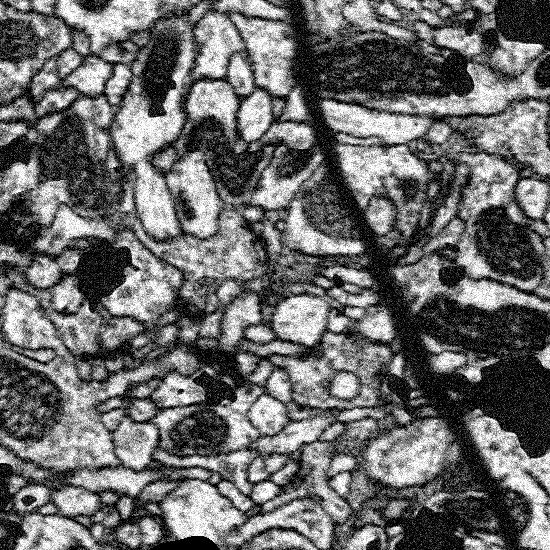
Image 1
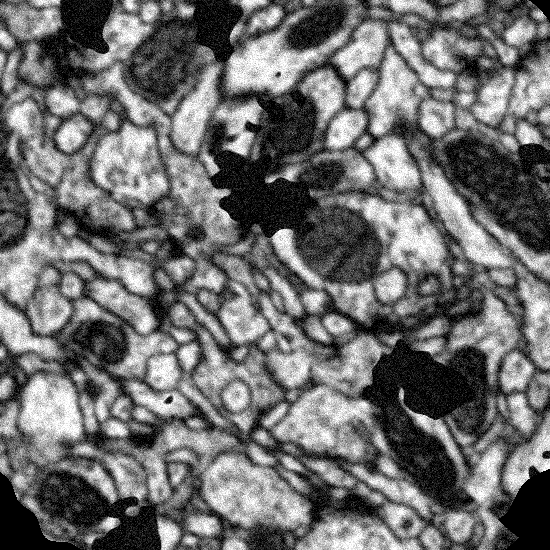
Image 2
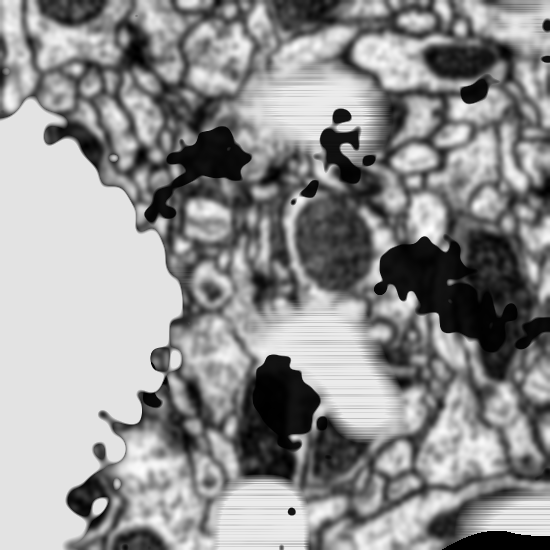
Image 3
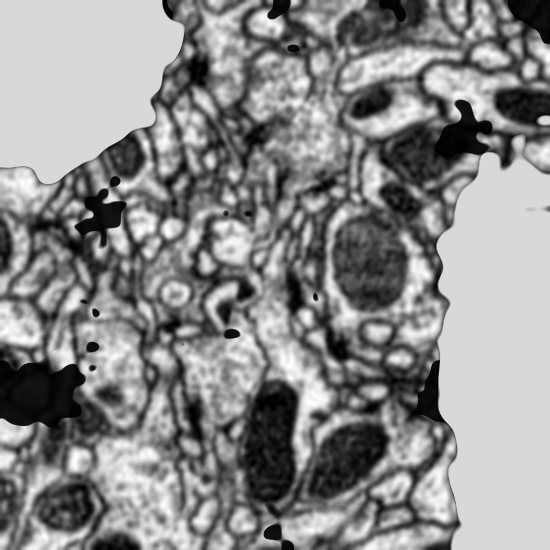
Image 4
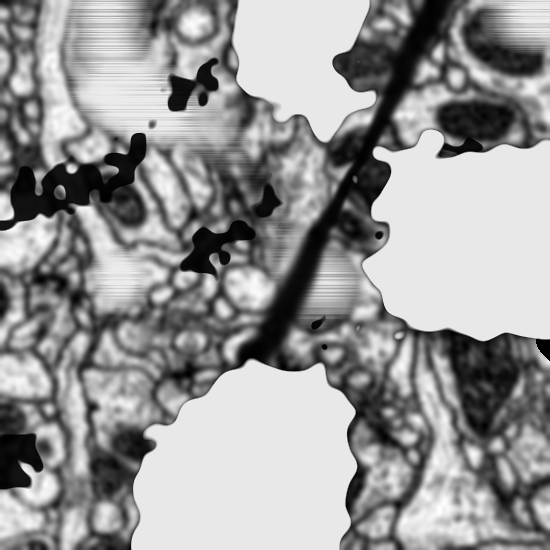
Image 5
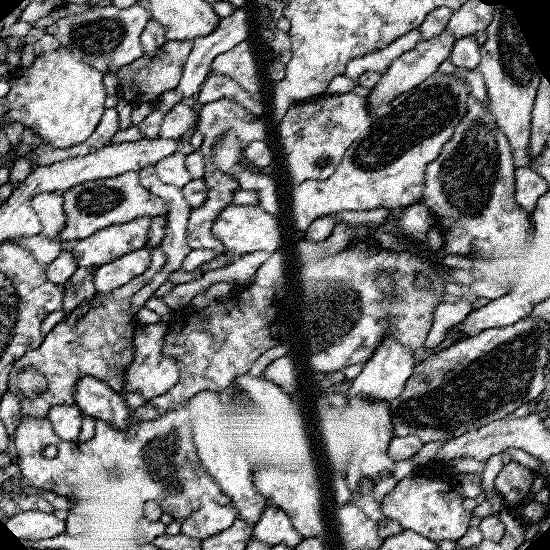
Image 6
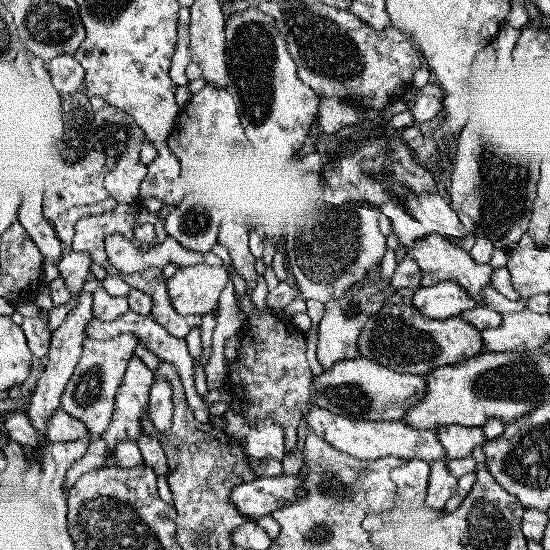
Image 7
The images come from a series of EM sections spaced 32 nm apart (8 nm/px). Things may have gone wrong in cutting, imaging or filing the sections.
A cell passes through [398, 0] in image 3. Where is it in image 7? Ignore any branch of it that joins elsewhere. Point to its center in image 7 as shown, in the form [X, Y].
[442, 483]

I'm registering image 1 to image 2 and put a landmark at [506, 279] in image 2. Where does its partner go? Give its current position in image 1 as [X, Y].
[438, 135]

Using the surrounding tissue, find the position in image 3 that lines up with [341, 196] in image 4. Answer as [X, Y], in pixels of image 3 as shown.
[294, 181]

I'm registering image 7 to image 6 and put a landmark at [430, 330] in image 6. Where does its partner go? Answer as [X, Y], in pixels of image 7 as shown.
[430, 173]

